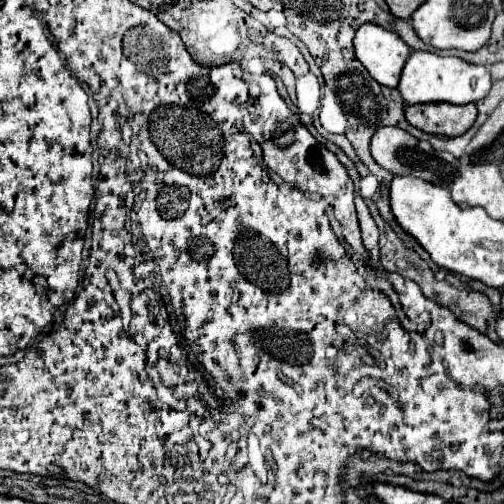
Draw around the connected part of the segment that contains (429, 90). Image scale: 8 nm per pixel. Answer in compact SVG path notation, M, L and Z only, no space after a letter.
M413 51L403 67L401 83L397 87L407 105L415 103L475 103L491 89L491 75L485 65L465 63L459 57L441 57L429 51Z

